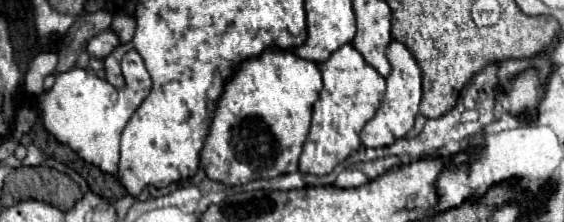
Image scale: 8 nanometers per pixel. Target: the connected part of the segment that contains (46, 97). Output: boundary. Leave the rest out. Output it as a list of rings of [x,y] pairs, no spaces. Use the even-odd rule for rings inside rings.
[[[129,50],[121,58],[121,70],[125,78],[123,88],[111,86],[107,80],[97,78],[85,68],[71,68],[67,72],[57,74],[51,90],[39,96],[43,124],[47,132],[51,132],[59,142],[67,144],[71,150],[75,150],[85,162],[101,168],[107,174],[117,174],[121,132],[151,90],[151,76],[145,70],[139,52]],[[125,66],[141,66],[141,68],[125,68]]]

